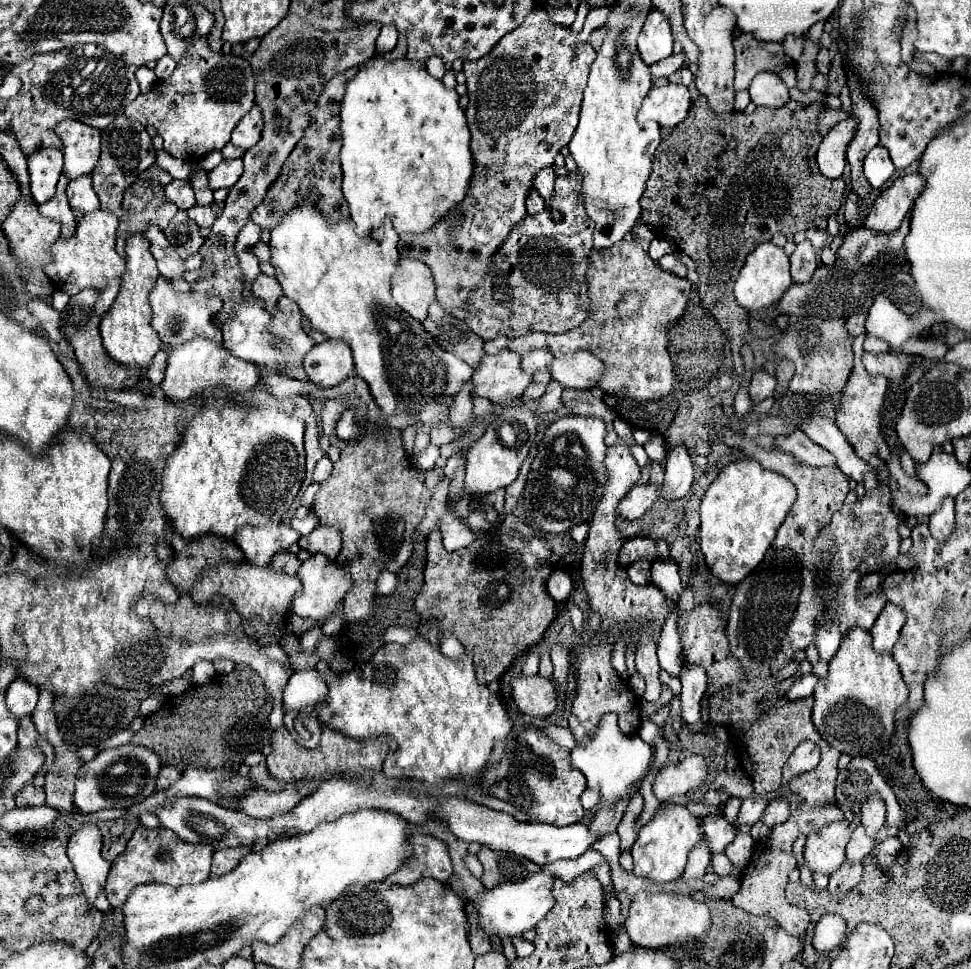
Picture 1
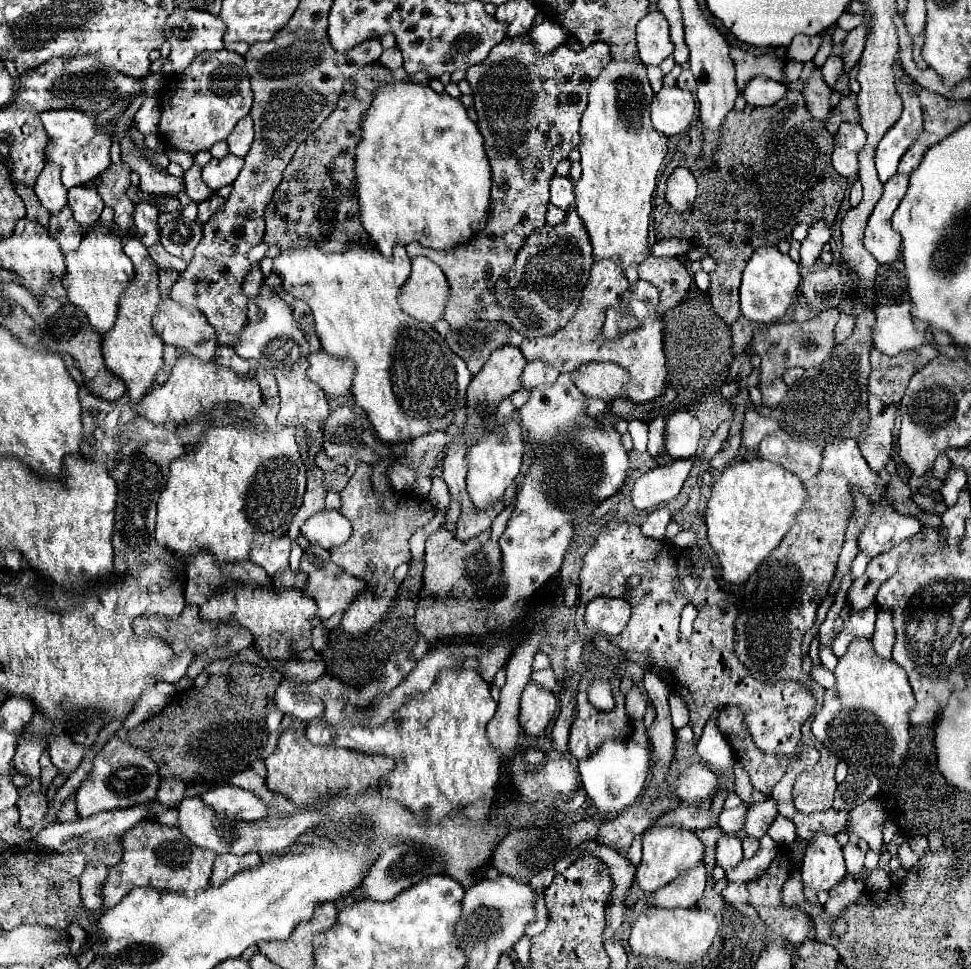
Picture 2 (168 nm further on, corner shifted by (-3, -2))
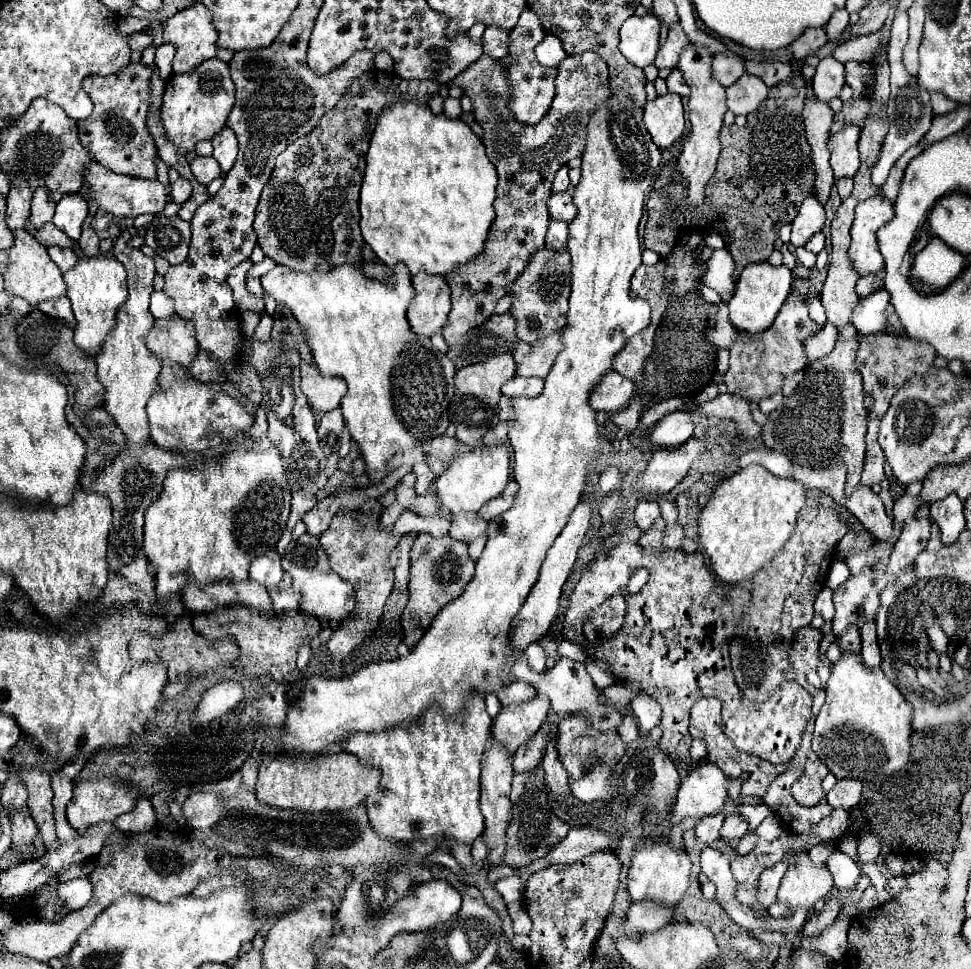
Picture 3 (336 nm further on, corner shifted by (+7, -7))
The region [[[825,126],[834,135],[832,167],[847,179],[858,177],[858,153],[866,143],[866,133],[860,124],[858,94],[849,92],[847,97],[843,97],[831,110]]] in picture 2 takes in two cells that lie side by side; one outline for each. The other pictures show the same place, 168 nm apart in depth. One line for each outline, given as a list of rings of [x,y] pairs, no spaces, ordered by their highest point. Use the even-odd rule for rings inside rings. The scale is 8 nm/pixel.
[[[849,92],[847,97],[843,97],[841,102],[831,110],[830,118],[825,126],[829,133],[835,135],[838,127],[843,123],[860,123],[858,94]]]
[[[843,123],[834,135],[832,167],[847,179],[858,177],[858,153],[866,143],[866,133],[860,123]]]

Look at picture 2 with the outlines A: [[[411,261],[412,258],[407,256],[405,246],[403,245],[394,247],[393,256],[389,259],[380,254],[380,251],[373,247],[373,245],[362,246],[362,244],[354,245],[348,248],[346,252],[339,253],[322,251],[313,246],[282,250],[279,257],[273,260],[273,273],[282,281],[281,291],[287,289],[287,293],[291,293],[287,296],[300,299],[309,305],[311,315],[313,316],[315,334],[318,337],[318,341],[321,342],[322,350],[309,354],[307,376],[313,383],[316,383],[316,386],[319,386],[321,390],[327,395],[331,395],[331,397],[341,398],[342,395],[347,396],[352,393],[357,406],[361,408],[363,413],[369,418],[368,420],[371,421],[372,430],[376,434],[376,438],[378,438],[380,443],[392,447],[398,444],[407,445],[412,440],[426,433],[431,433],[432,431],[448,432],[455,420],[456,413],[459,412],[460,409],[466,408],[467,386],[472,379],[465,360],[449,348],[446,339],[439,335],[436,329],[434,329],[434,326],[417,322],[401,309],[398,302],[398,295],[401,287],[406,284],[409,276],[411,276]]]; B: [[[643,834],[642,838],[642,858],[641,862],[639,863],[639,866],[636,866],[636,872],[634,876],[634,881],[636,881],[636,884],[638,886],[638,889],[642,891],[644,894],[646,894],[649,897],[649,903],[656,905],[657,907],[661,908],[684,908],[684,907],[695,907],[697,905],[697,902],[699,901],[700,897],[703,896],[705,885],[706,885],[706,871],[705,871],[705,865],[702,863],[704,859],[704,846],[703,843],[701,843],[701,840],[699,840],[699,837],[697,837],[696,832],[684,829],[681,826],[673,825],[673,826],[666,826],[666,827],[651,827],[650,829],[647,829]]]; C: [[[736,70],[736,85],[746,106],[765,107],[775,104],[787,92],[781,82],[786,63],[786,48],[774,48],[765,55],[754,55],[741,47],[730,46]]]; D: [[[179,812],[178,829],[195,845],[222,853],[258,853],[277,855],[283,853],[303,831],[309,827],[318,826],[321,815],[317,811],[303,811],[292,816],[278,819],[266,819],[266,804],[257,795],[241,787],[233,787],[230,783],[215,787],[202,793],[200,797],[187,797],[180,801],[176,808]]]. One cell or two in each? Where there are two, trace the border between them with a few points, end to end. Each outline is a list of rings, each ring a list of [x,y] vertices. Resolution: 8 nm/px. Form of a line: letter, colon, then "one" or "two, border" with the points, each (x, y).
A: two, border (322, 350), (341, 359), (347, 359), (353, 365), (352, 392)
B: two, border (701, 862), (675, 878), (649, 895)
C: two, border (780, 82), (764, 75), (754, 76), (745, 85), (742, 92)
D: two, border (200, 797), (200, 800), (206, 806), (220, 816), (241, 820), (265, 818)

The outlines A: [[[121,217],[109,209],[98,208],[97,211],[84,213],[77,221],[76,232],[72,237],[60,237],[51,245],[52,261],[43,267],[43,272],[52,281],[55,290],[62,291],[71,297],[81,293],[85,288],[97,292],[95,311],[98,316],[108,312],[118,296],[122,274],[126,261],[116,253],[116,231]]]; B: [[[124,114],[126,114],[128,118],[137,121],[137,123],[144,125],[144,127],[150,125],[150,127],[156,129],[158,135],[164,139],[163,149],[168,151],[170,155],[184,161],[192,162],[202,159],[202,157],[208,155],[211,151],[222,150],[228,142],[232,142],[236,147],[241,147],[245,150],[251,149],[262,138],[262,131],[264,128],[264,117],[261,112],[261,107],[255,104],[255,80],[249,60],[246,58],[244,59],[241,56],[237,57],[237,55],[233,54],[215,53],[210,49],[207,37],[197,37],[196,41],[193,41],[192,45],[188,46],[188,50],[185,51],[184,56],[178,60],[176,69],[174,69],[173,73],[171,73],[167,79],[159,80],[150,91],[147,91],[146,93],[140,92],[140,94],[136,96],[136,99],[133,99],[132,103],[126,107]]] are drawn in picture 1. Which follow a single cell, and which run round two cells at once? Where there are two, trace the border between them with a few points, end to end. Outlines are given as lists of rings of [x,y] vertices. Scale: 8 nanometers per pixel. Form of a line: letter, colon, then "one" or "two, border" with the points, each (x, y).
A: one
B: two, border (254, 103), (231, 131), (231, 141)

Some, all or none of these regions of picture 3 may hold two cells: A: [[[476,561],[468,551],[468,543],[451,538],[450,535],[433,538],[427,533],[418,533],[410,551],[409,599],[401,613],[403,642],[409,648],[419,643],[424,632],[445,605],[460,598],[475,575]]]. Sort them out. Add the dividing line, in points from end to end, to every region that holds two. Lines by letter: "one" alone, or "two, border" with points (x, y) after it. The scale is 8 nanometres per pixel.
A: one

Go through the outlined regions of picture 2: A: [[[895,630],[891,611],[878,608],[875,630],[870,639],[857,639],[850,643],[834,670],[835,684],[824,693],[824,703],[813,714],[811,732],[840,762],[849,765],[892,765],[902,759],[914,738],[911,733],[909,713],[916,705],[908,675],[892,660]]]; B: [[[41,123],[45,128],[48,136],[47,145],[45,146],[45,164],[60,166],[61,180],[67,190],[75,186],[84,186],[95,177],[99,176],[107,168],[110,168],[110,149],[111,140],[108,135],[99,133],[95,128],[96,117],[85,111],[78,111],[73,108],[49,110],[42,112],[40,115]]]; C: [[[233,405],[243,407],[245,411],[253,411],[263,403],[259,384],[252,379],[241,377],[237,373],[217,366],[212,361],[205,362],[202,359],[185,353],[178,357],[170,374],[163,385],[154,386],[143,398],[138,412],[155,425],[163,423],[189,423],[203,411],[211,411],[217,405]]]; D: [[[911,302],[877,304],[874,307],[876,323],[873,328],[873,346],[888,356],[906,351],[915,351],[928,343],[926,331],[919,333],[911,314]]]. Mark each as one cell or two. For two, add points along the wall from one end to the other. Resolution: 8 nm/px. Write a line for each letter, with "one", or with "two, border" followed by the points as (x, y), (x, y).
A: two, border (870, 640), (877, 654), (883, 658), (891, 659)
B: one
C: one
D: one

